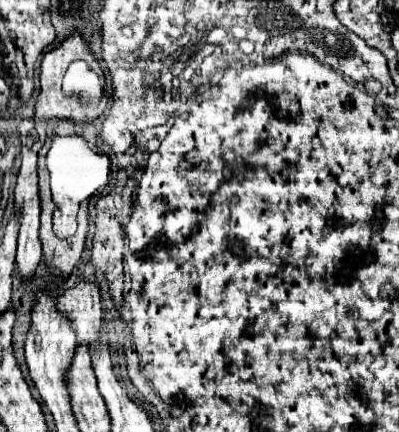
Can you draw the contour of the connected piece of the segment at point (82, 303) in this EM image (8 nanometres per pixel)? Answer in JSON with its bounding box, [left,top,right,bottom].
[58,280,102,344]

